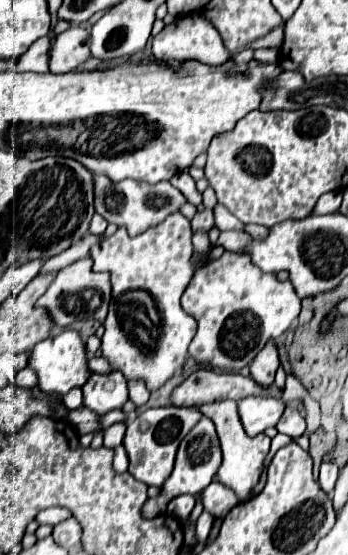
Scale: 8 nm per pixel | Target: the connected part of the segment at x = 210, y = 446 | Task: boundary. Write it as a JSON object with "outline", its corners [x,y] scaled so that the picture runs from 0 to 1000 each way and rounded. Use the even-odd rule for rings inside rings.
{"outline":[[[578,751],[578,759],[520,795],[520,802],[509,809],[509,823],[503,823],[503,845],[497,845],[491,859],[463,874],[463,888],[445,899],[422,899],[422,906],[411,910],[411,932],[440,935],[445,928],[463,928],[468,917],[480,914],[480,906],[514,892],[578,888],[612,867],[629,838],[635,838],[635,805],[629,805],[629,791],[618,780],[618,766],[606,755]]]}

